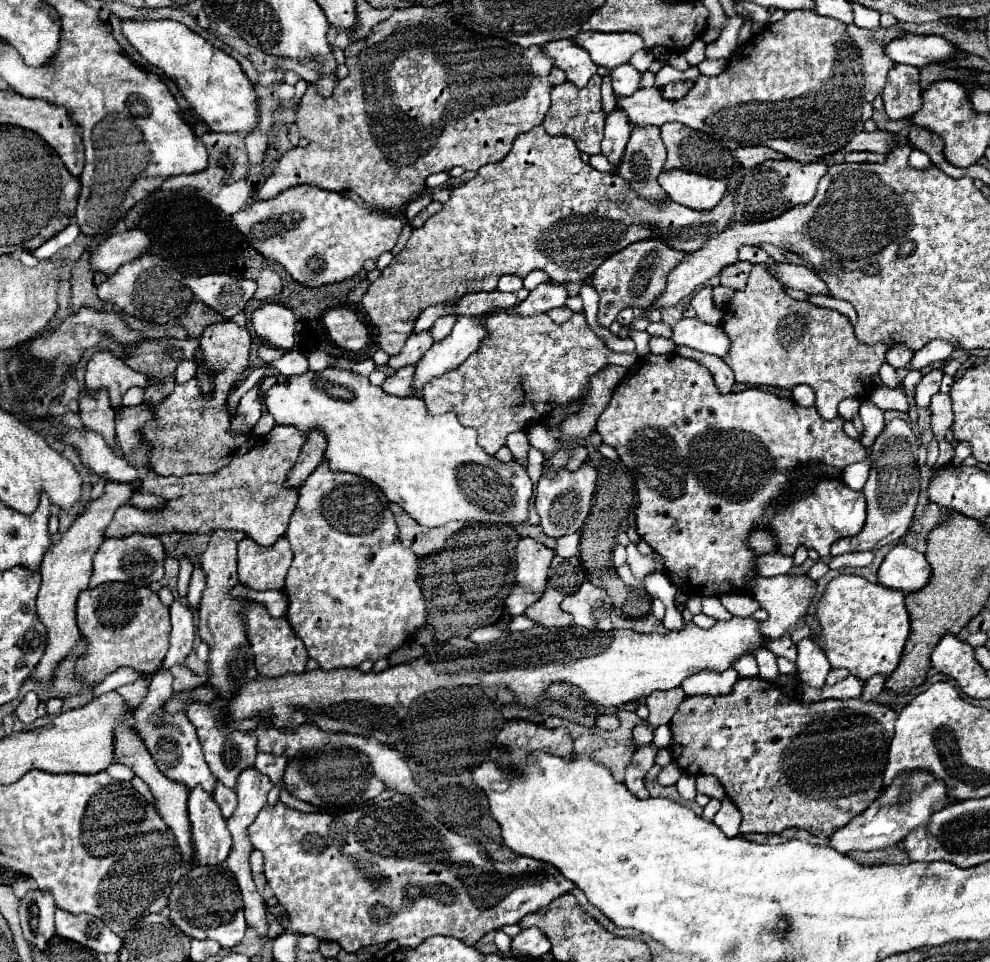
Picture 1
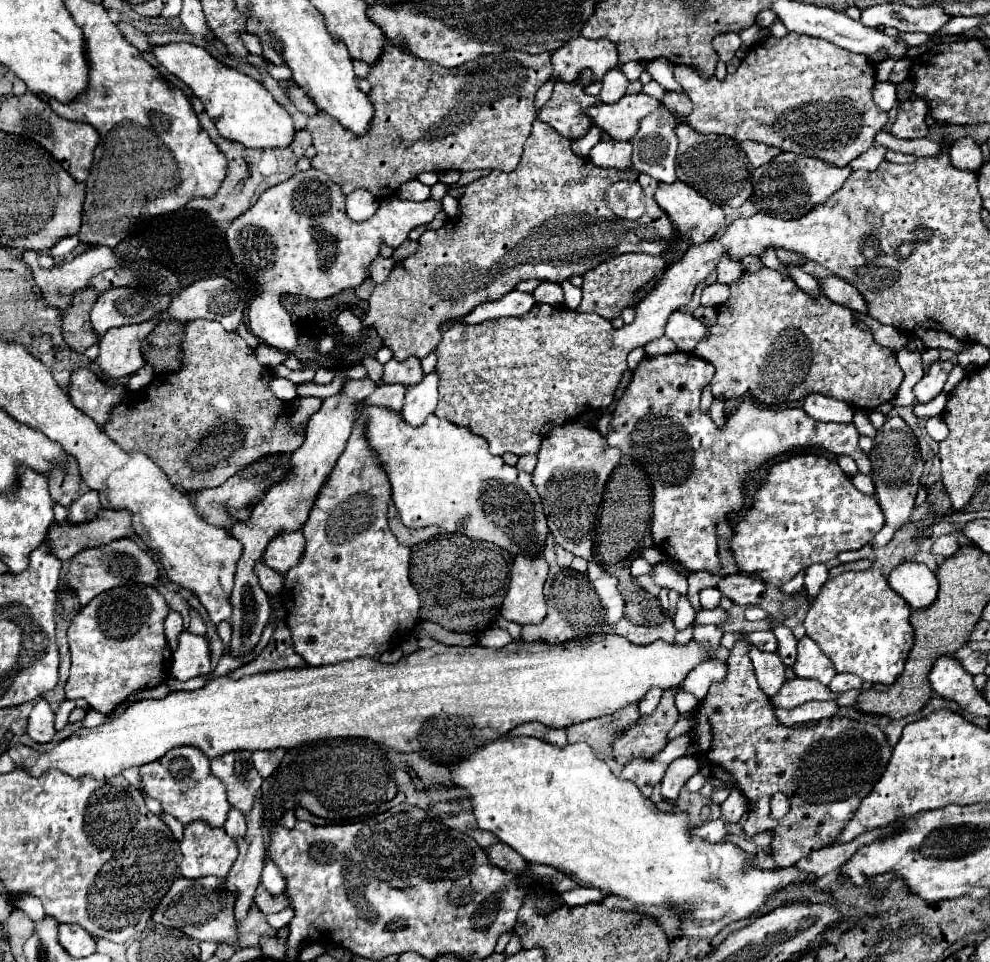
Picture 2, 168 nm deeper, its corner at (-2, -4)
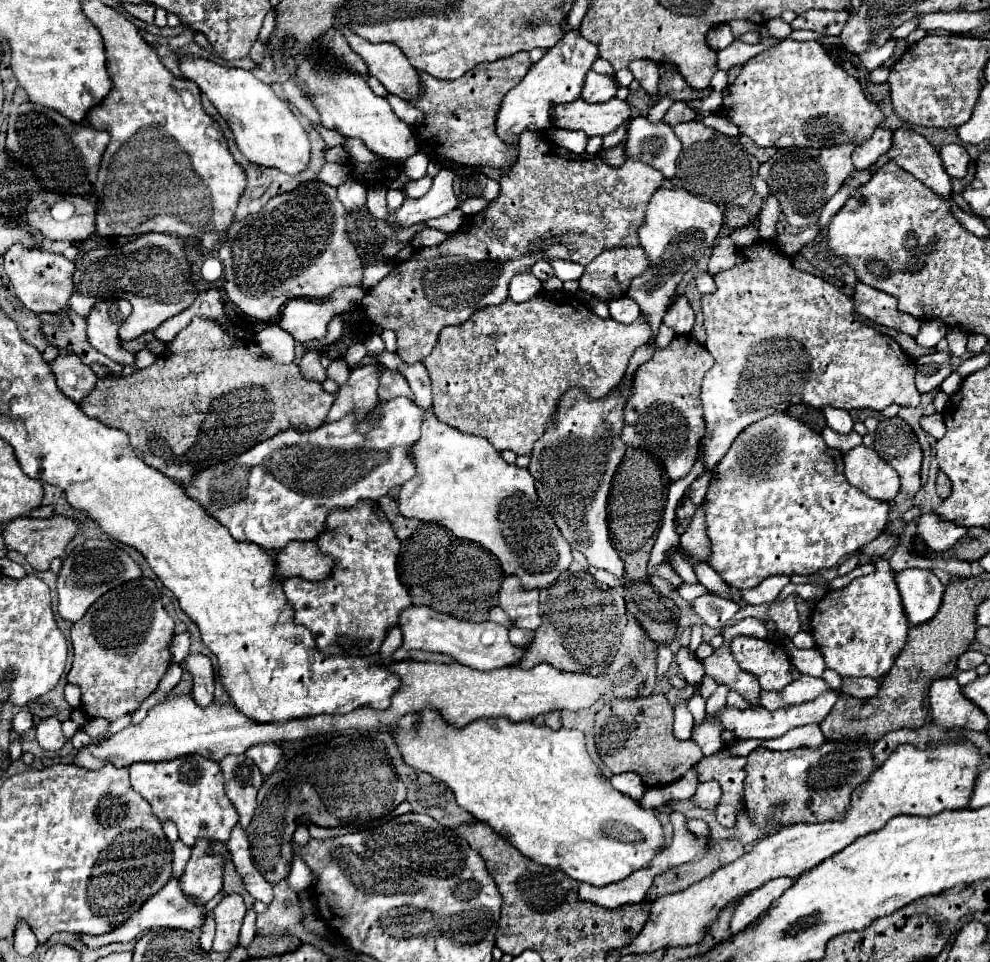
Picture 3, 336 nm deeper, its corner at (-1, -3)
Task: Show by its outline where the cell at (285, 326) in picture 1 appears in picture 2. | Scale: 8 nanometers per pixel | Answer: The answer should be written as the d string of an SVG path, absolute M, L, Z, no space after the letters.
M317 169L297 171L291 179L267 189L259 201L237 217L229 229L225 231L225 243L229 253L245 277L245 283L251 285L253 293L247 297L247 317L253 335L257 335L263 343L281 349L293 351L297 345L297 329L287 310L282 306L283 295L307 295L309 299L327 299L345 289L355 289L367 279L367 271L371 261L379 255L379 245L387 243L389 247L399 247L411 229L419 225L427 225L435 219L435 215L443 211L441 201L429 197L423 203L417 201L401 201L397 197L383 199L377 213L363 223L355 223L345 213L345 195L325 173Z

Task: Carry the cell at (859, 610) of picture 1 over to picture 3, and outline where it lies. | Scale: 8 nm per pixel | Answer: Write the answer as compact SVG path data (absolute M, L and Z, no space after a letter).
M888 560L876 562L876 570L868 576L860 576L840 590L828 590L814 606L810 626L812 626L810 632L814 636L816 648L824 656L826 668L836 670L840 676L870 676L870 678L886 676L890 672L898 652L906 644L906 634L908 634L908 626L910 626L908 618L904 616L904 606L902 606L900 592L894 582L894 572L892 572Z

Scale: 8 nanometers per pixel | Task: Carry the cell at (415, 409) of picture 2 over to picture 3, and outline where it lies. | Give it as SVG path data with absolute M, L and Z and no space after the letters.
M394 398L382 402L380 412L382 418L374 426L366 420L354 426L352 416L346 416L306 434L288 428L228 462L198 472L192 484L186 486L186 494L196 498L220 524L230 530L236 540L254 542L264 550L280 550L292 540L316 540L316 536L324 530L324 520L330 508L350 508L360 498L378 500L414 476L416 468L410 460L410 446L420 438L424 408L408 398Z

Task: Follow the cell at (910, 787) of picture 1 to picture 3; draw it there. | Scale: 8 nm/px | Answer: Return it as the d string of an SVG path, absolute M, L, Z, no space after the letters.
M776 878L776 880L770 880L770 884L764 884L762 888L758 888L756 892L748 894L738 906L736 914L732 916L732 922L730 922L732 932L740 932L756 918L760 918L770 908L770 904L778 900L796 880L798 878Z

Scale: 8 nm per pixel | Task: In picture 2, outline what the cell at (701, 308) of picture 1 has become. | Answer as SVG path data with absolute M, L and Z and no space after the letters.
M713 283L713 285L707 285L703 289L701 305L717 307L717 305L721 305L721 301L727 301L727 297L729 297L729 287L721 285L721 283Z

